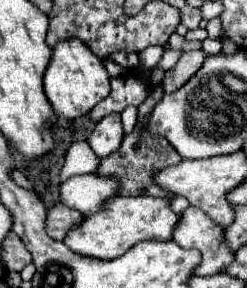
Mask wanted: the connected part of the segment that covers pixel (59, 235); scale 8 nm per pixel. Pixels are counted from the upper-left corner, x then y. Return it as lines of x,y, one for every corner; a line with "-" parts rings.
56,202
46,210
46,232
50,234
50,238
62,240
66,236
66,230
70,230
70,226
78,224
80,220
82,214
78,210
70,210

